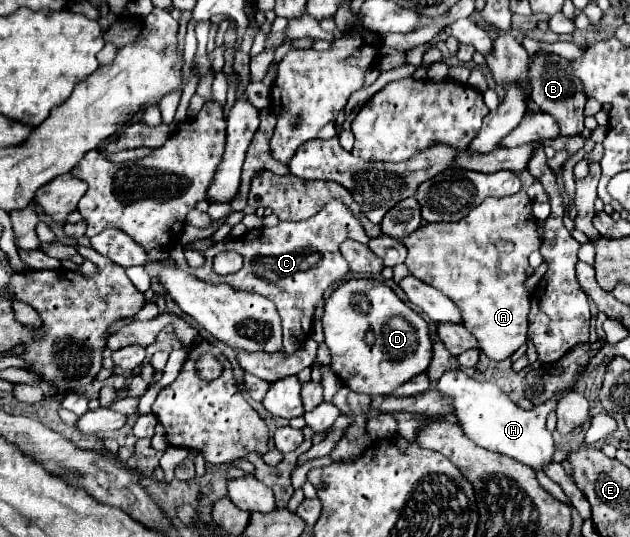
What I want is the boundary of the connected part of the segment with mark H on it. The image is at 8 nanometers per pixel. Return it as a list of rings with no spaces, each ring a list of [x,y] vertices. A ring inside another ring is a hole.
[[[457,367],[445,371],[445,375],[439,379],[437,389],[455,401],[455,415],[459,417],[465,435],[473,439],[477,445],[513,457],[515,461],[529,465],[533,471],[543,471],[553,461],[555,447],[551,433],[545,429],[545,417],[551,409],[557,407],[555,399],[525,411],[519,405],[515,405],[497,385],[475,381]]]

